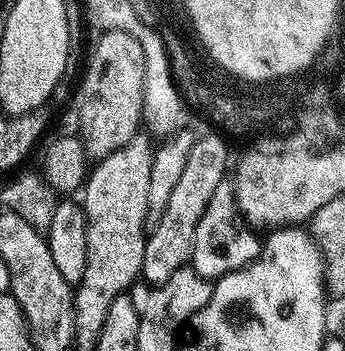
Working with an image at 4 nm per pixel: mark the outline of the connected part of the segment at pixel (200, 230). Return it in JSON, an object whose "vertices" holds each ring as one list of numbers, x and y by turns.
{"vertices":[[225,180,214,188,214,196,210,196,210,204,206,204,206,212,202,212,202,220,198,220,198,228,194,232,194,244,192,245,192,269,198,272,198,276,209,280,215,280,226,276,235,270,241,270,243,266,249,266,260,254,261,239,256,239,257,231,248,223,241,214,236,203,236,187,231,181]]}

